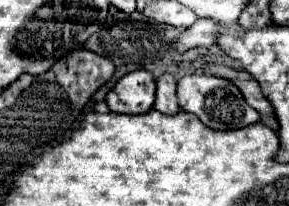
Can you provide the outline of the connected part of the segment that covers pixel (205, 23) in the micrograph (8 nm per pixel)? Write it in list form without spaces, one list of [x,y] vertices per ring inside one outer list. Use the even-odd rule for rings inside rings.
[[[197,20],[193,26],[189,26],[187,30],[181,32],[179,38],[173,40],[173,46],[179,54],[197,48],[197,46],[213,46],[215,42],[215,24],[211,24],[209,20]]]

